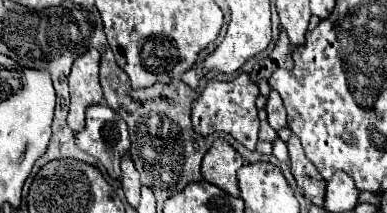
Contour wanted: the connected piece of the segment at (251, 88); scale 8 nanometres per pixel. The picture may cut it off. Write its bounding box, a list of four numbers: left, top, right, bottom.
[191,74,259,150]

